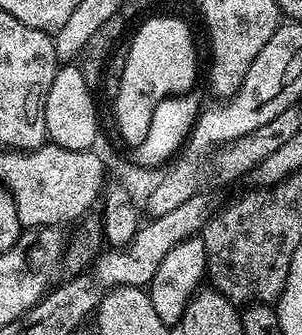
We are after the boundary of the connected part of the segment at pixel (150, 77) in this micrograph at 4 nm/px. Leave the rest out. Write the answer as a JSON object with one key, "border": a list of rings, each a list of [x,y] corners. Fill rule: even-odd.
{"border":[[[155,16],[147,20],[135,32],[131,45],[127,48],[127,57],[123,60],[123,69],[119,72],[119,89],[115,92],[115,128],[128,149],[141,144],[148,133],[153,112],[157,106],[170,96],[188,93],[195,85],[195,40],[191,37],[191,28],[175,16]]]}

